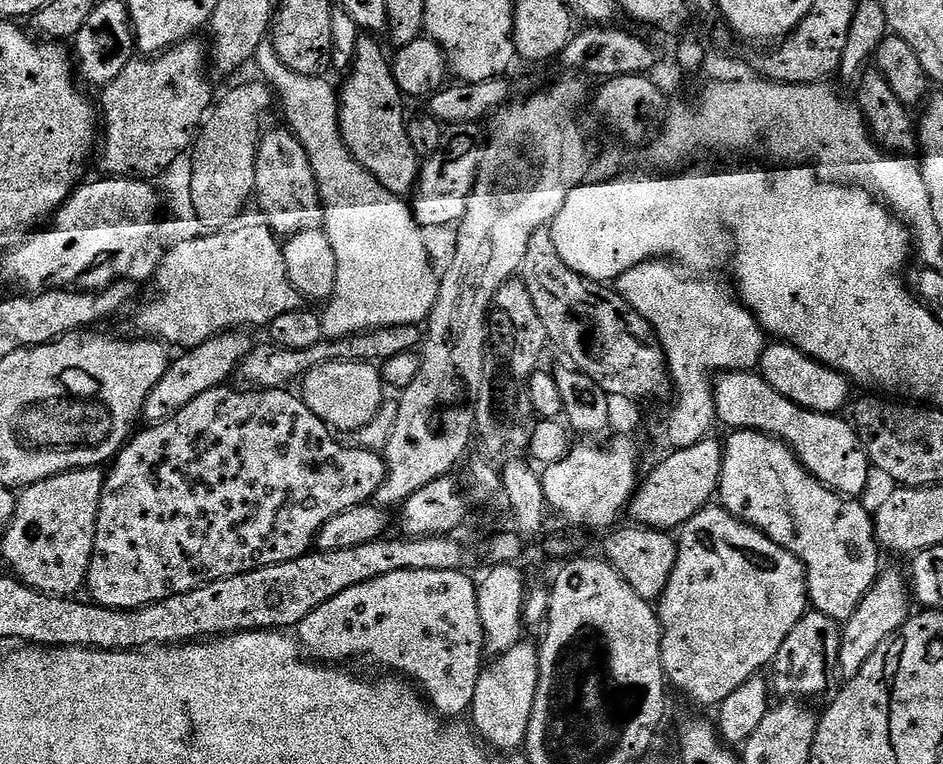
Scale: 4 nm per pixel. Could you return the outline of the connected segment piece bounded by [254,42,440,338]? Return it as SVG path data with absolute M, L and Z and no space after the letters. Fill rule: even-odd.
M265 42L258 46L254 57L254 64L260 67L260 72L263 79L266 81L269 88L272 89L275 99L278 101L278 108L284 111L283 123L290 129L298 138L298 142L302 142L302 146L306 150L306 158L310 158L310 166L314 170L314 178L316 185L320 191L320 203L324 205L324 223L322 230L328 236L330 246L334 250L334 258L338 262L338 278L336 285L332 291L330 299L327 301L326 307L320 312L320 320L324 324L324 336L335 338L337 336L353 336L356 332L369 332L372 328L389 328L398 324L415 324L423 325L427 321L428 315L432 313L434 302L438 298L438 272L432 269L432 264L428 261L428 248L424 245L425 233L422 231L419 224L416 222L416 217L413 216L411 207L401 197L396 196L390 190L386 190L386 186L382 186L382 182L378 182L378 178L371 176L362 165L357 162L348 151L348 147L344 145L344 140L340 136L340 103L338 101L338 92L328 80L323 80L323 75L307 76L306 74L298 74L294 70L290 70L290 66L286 66L286 62L282 62L282 58L278 58L278 54L274 50L271 42Z

